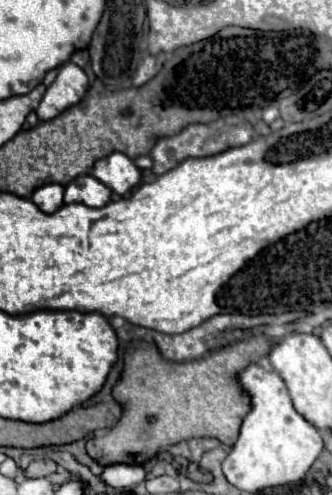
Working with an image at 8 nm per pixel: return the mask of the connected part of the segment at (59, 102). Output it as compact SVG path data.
M64 63L62 69L58 71L54 83L46 89L36 115L40 121L48 121L54 119L58 113L62 113L64 109L76 105L88 89L88 77L84 73L82 67L74 65L74 63Z

